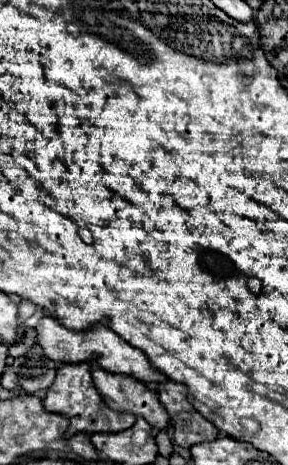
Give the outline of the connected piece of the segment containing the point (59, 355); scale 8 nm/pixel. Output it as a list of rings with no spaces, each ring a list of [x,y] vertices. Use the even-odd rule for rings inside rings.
[[[44,316],[34,330],[36,330],[36,346],[40,346],[44,356],[50,358],[52,362],[60,362],[60,364],[96,362],[106,372],[132,376],[140,382],[156,382],[158,384],[158,382],[166,380],[164,374],[160,374],[158,370],[152,370],[152,364],[140,350],[136,350],[128,342],[120,340],[118,334],[114,334],[112,330],[106,330],[106,326],[102,326],[102,324],[94,326],[92,330],[86,330],[86,332],[76,332],[76,330],[68,330],[68,328],[56,324],[56,320],[52,320],[52,316]]]

